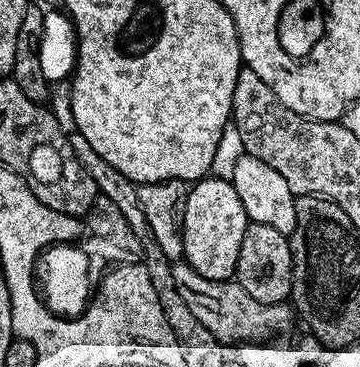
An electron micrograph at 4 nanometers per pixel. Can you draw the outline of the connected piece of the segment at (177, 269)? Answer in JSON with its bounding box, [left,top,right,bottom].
[172,260,294,344]

